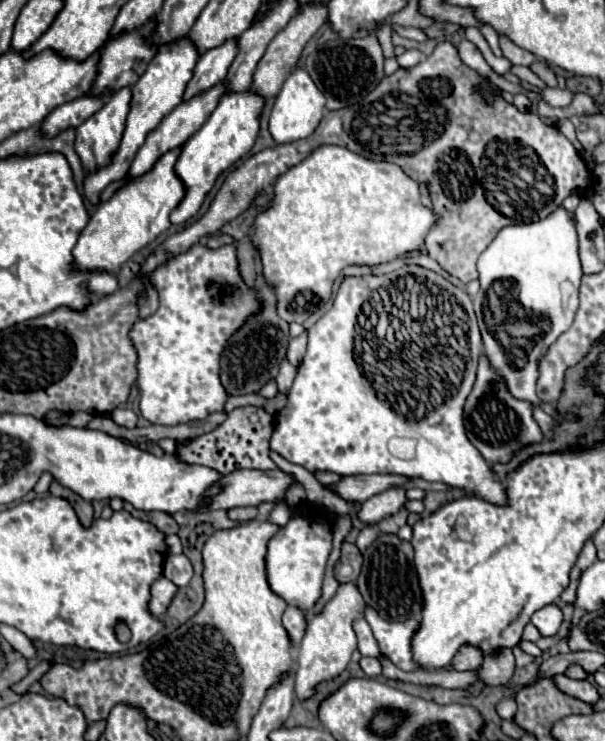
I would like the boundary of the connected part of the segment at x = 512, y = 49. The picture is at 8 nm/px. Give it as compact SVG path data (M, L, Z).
M499 36L499 44L501 44L501 50L503 50L503 56L509 58L513 64L519 64L519 66L531 66L535 62L535 54L519 48L517 44L513 44L507 36Z

